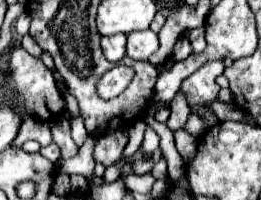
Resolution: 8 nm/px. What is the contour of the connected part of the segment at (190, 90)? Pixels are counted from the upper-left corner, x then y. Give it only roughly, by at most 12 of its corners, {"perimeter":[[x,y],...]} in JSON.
{"perimeter":[[221,61],[205,63],[181,91],[191,113],[199,115],[205,127],[219,119],[211,109],[217,101],[217,75]]}

